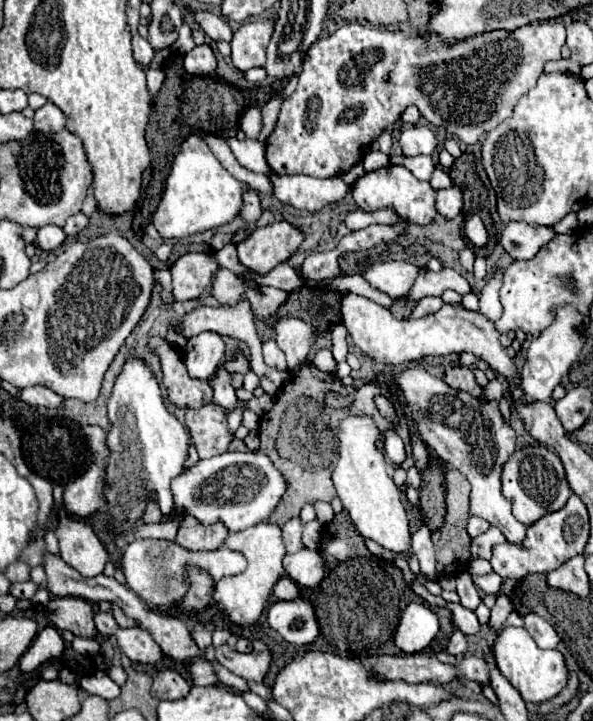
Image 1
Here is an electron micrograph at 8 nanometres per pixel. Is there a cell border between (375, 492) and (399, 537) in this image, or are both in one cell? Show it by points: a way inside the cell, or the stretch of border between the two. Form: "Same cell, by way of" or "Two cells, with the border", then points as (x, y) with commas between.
Same cell, by way of (385, 516)

